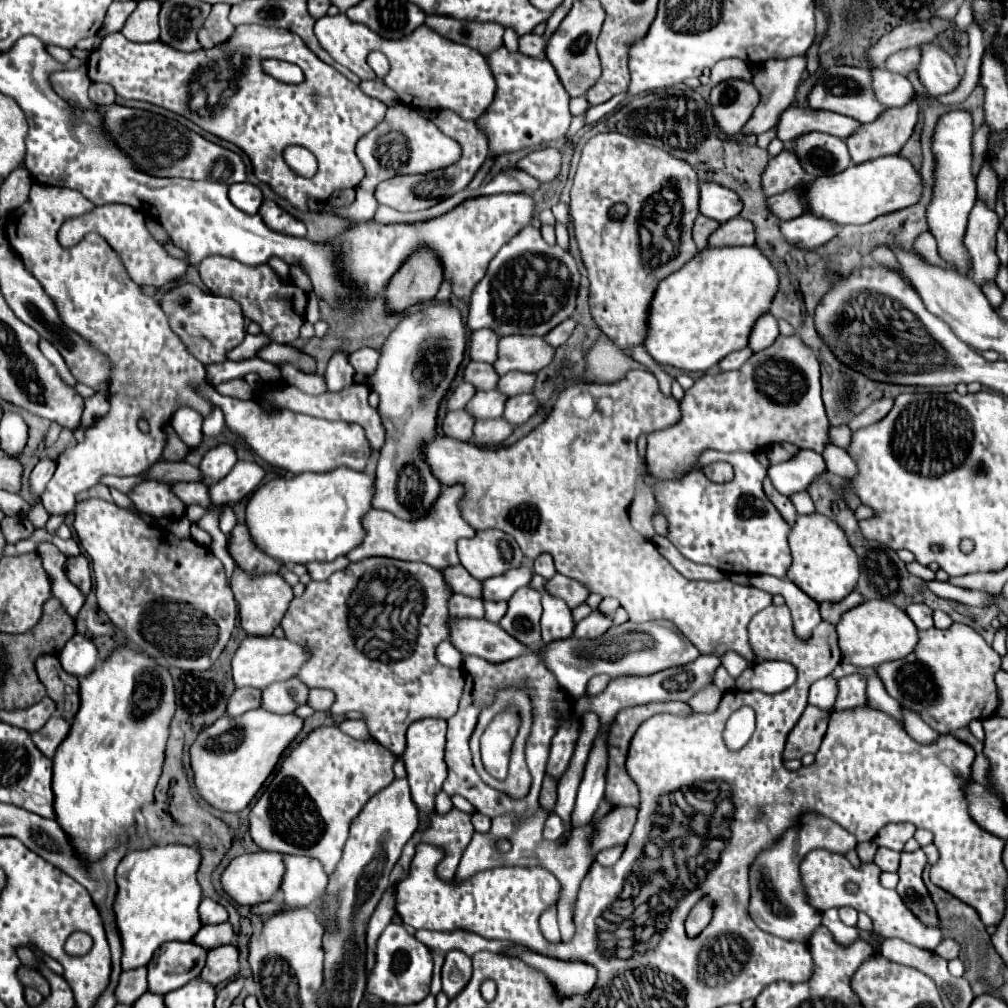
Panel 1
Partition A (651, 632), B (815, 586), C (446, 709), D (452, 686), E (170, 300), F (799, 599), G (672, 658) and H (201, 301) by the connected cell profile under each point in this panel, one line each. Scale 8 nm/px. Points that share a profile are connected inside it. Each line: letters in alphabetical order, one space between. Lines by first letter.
A G
B
C D
E H
F

